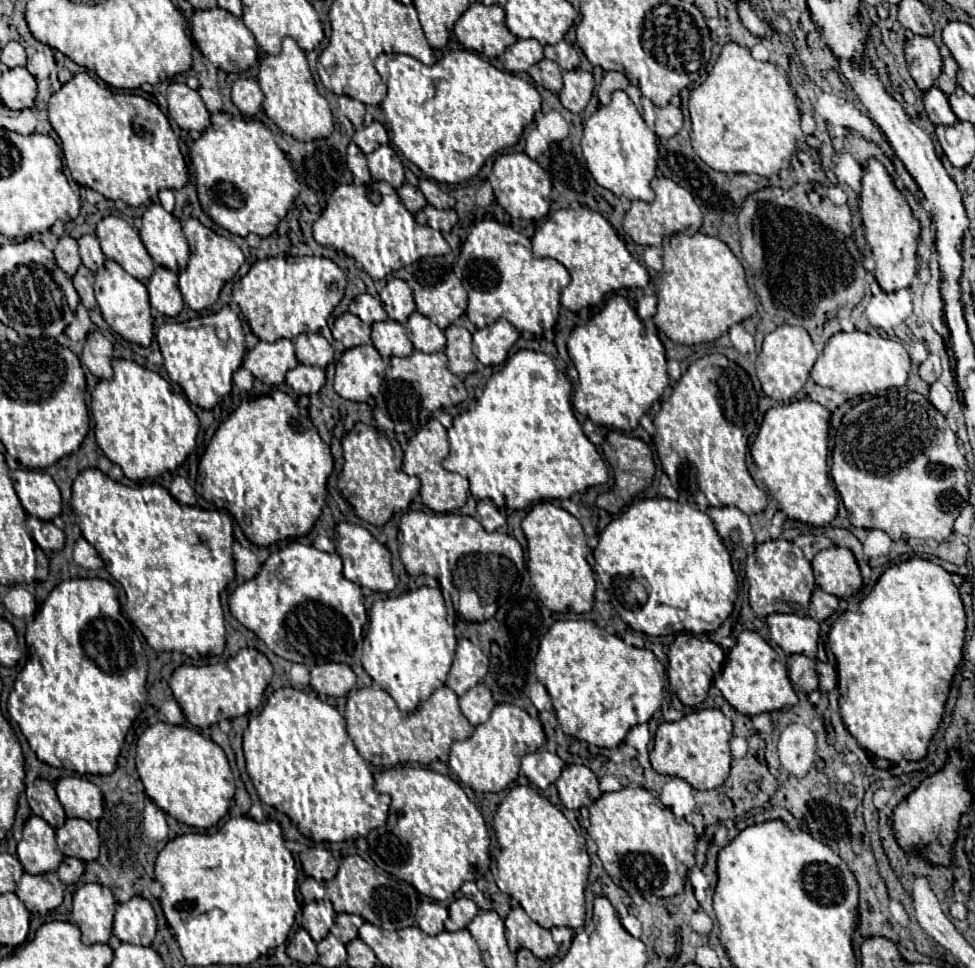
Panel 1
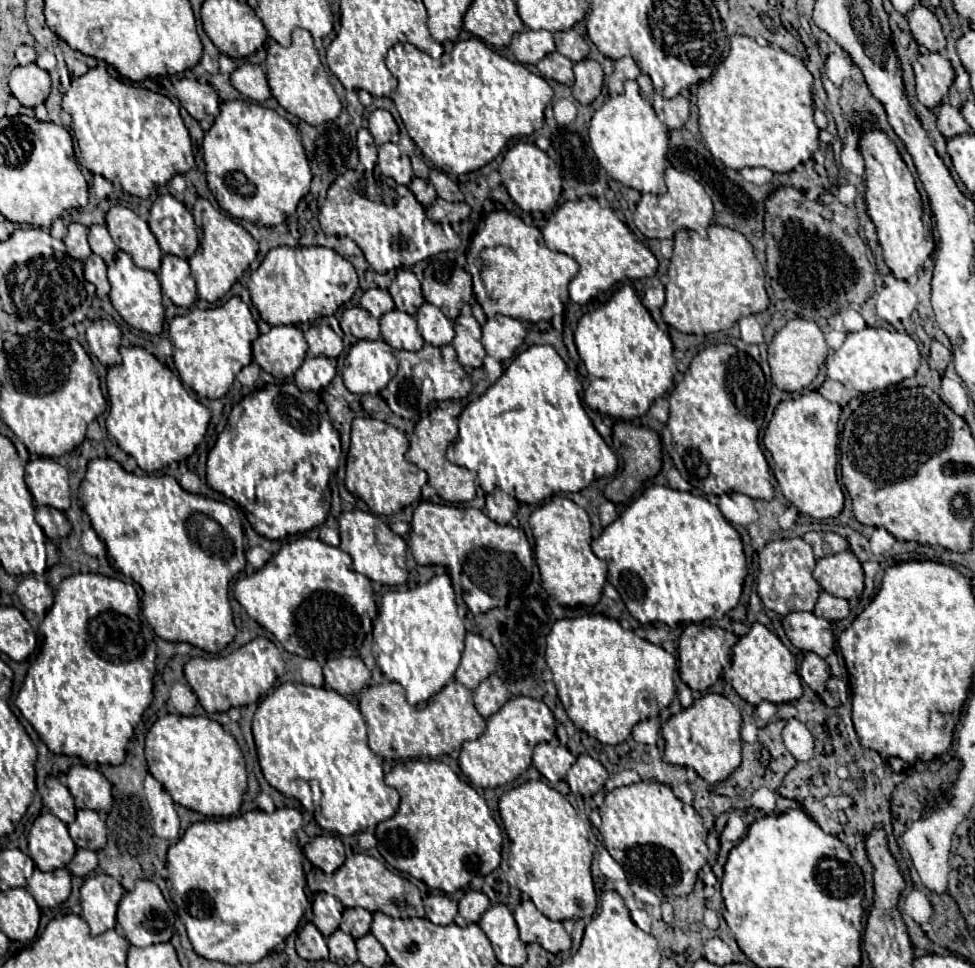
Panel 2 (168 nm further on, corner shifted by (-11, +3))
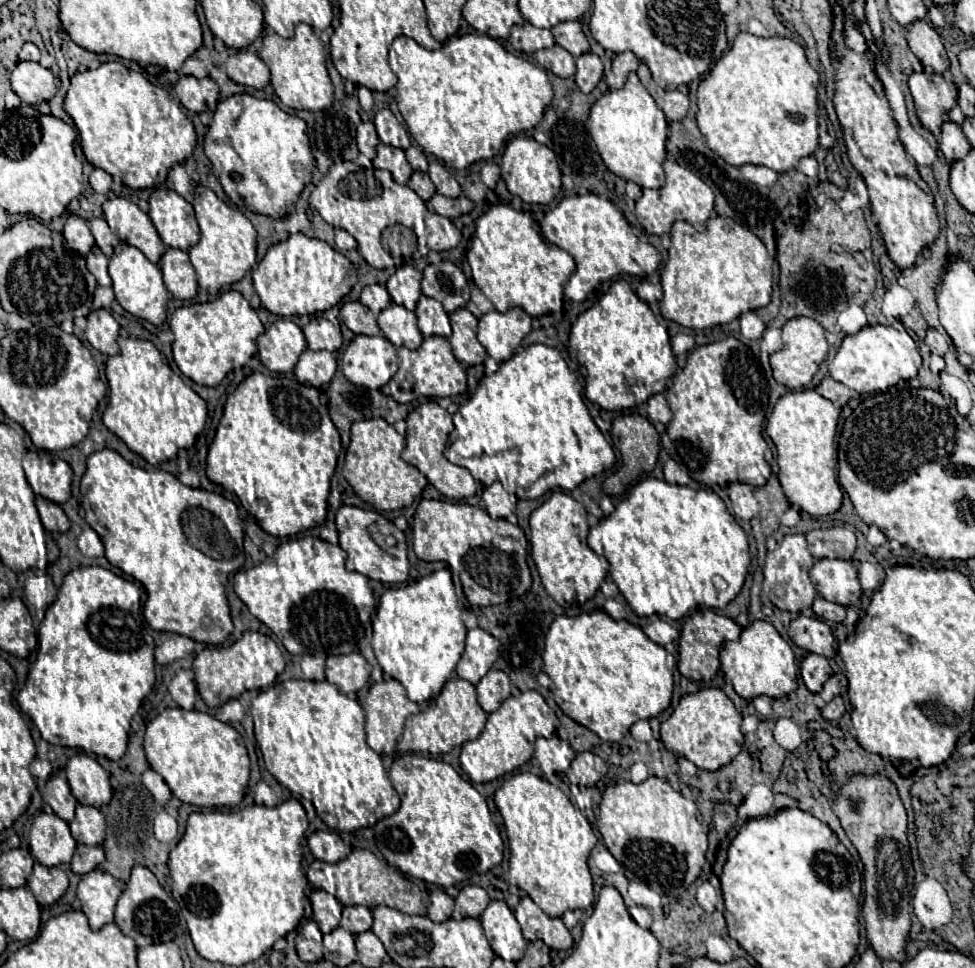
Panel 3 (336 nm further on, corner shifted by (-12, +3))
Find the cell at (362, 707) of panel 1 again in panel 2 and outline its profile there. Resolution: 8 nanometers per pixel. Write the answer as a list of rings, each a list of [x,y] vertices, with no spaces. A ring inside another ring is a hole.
[[[456,680],[446,684],[432,696],[432,702],[428,700],[420,710],[414,710],[414,706],[404,700],[404,688],[396,682],[368,686],[368,690],[360,694],[358,704],[368,726],[370,750],[384,760],[436,758],[454,750],[458,752],[462,742],[476,740],[486,728],[486,720],[474,708],[472,690],[464,688]]]

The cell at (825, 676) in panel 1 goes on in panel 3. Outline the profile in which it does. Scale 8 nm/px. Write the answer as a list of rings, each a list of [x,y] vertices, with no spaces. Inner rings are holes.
[[[841,696],[833,698],[833,700],[821,710],[821,714],[823,714],[825,720],[839,720],[839,718],[843,716],[843,712],[845,712],[845,704],[843,704],[843,698],[841,698]]]

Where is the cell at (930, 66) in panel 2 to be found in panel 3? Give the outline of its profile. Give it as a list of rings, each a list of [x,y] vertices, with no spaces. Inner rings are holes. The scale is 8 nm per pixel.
[[[933,72],[913,74],[907,86],[923,128],[939,138],[947,112],[953,108],[953,104],[957,104],[957,88],[949,86],[943,76]]]

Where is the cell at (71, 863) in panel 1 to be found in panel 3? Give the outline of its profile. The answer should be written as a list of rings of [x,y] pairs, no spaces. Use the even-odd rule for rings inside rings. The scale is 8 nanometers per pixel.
[[[79,844],[75,854],[73,854],[73,860],[71,860],[71,870],[75,874],[87,874],[91,870],[95,870],[101,862],[105,860],[105,852],[101,846],[85,846],[85,844]]]

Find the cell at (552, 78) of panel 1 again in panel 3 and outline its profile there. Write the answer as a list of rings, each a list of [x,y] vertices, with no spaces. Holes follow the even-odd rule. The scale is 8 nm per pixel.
[[[555,44],[553,48],[547,48],[547,50],[537,50],[535,60],[539,66],[553,72],[555,76],[561,76],[561,78],[575,76],[575,58],[559,44]]]

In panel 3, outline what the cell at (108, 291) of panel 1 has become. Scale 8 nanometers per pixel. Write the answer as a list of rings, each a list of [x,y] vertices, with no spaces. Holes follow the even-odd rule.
[[[117,244],[111,260],[109,260],[109,274],[113,280],[113,290],[117,302],[137,318],[149,320],[151,324],[163,324],[167,312],[167,288],[163,284],[163,274],[157,264],[153,264],[139,248],[131,244]]]

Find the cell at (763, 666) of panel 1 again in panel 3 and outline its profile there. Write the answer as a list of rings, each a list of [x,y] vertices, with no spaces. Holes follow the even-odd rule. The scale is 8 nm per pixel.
[[[755,620],[747,628],[743,628],[741,638],[737,642],[725,642],[719,648],[721,670],[731,678],[735,692],[745,698],[753,700],[755,696],[771,696],[781,698],[797,688],[797,664],[791,646],[779,636],[773,624]]]

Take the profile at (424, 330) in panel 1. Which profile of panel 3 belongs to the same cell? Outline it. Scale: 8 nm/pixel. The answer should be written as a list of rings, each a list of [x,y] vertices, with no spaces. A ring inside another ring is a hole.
[[[421,296],[415,308],[417,314],[417,326],[421,330],[423,336],[451,336],[451,326],[449,326],[449,316],[443,310],[443,306],[429,298],[429,296]]]

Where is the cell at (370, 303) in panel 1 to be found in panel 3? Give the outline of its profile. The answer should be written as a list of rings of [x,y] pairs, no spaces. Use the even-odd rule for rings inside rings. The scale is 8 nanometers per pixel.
[[[373,284],[373,286],[365,286],[363,288],[359,302],[365,304],[367,308],[371,308],[375,314],[379,314],[381,310],[385,310],[391,304],[391,296],[383,286]]]

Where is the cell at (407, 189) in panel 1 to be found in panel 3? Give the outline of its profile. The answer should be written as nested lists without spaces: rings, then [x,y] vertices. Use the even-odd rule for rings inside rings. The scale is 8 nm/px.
[[[413,172],[407,186],[411,186],[423,200],[429,200],[435,194],[435,186],[433,186],[431,178],[425,172]]]

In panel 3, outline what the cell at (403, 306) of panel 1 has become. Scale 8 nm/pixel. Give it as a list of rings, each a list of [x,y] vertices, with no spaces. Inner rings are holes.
[[[403,266],[387,280],[387,292],[395,304],[415,310],[417,300],[421,298],[421,280],[423,274],[419,270],[413,266]]]

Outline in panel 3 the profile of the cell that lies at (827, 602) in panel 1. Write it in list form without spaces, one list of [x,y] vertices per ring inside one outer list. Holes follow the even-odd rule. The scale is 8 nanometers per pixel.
[[[821,596],[815,598],[815,602],[813,602],[813,612],[815,612],[821,620],[827,620],[827,622],[843,622],[845,616],[847,616],[845,606],[827,602],[827,600],[821,598]]]

